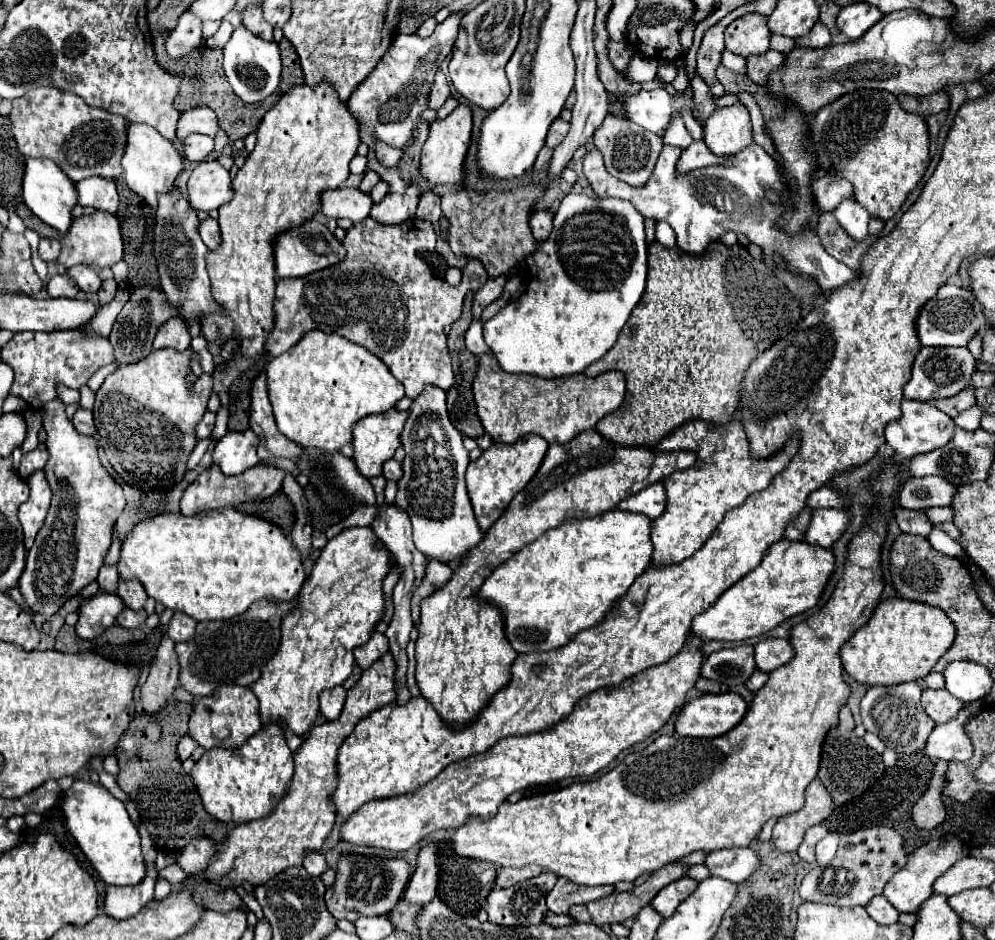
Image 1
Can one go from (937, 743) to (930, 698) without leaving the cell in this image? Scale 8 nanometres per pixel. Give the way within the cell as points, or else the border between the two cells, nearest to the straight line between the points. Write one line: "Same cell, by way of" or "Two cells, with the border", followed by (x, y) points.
Two cells, with the border (936, 725), (944, 725), (952, 721), (952, 718), (957, 717), (966, 704)

